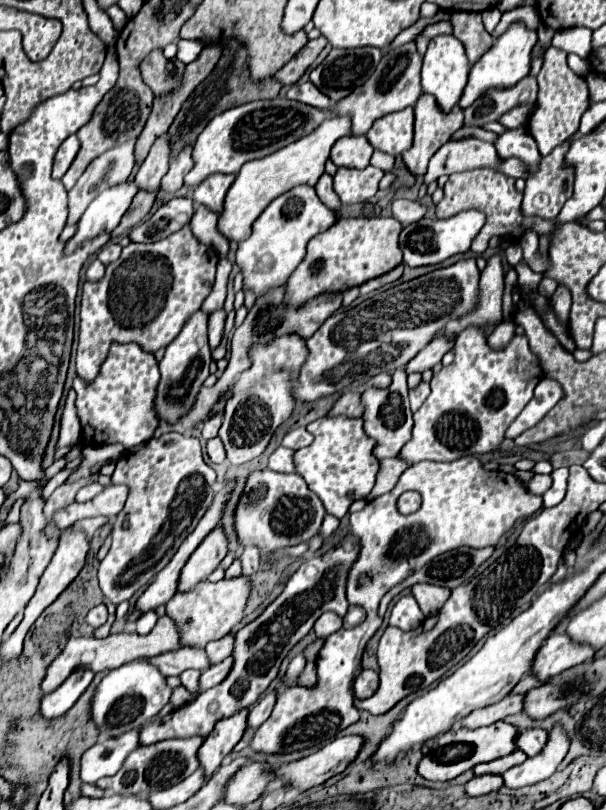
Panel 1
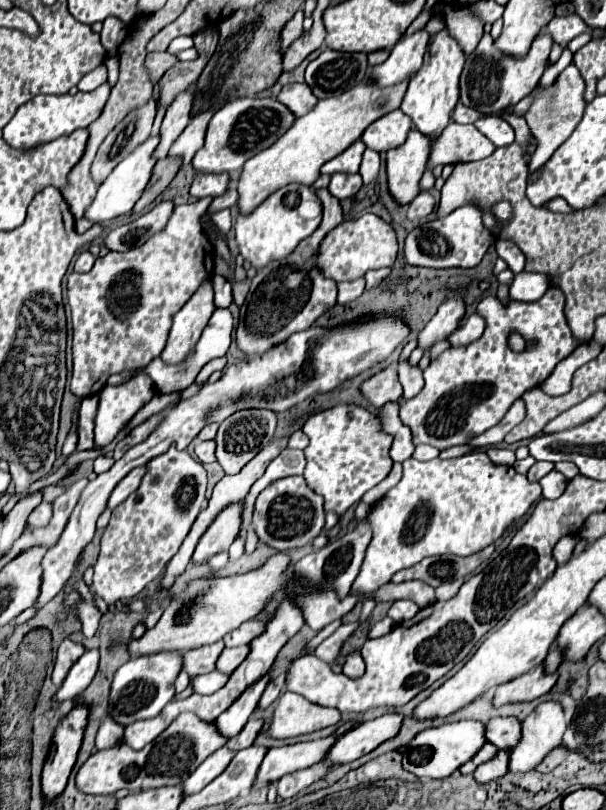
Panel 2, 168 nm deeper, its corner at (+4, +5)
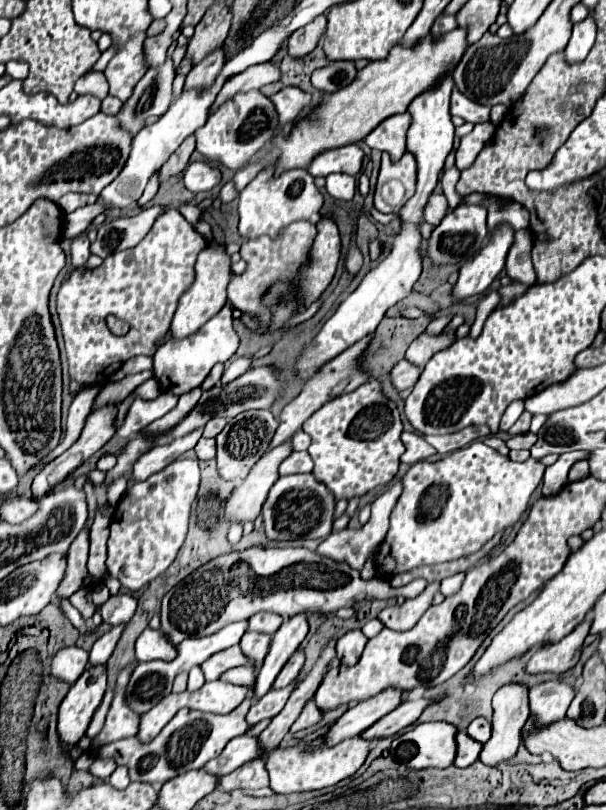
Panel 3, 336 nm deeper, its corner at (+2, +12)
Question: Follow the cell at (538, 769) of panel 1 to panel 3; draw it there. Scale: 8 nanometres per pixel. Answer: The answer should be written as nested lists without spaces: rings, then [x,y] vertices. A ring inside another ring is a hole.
[[[556,680],[530,688],[530,714],[534,716],[534,726],[544,728],[552,722],[564,720],[572,698],[574,688]]]

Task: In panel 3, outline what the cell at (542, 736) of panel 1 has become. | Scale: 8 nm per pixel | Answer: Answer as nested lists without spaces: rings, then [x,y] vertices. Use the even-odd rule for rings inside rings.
[[[476,718],[472,720],[472,724],[468,726],[468,734],[478,740],[478,742],[488,742],[492,736],[492,722],[488,722],[486,718]]]

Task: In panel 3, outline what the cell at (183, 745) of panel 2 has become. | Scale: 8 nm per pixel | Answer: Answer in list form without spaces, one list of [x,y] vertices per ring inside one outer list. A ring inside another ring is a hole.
[[[246,698],[238,708],[232,710],[232,714],[224,714],[224,716],[182,708],[176,712],[176,716],[162,728],[162,732],[152,742],[142,744],[136,738],[116,740],[116,742],[104,744],[104,748],[98,750],[98,758],[110,758],[118,766],[126,766],[130,780],[134,782],[164,784],[188,770],[202,768],[208,760],[216,758],[232,738],[242,736],[248,730],[246,712],[250,706],[252,706],[252,698]]]

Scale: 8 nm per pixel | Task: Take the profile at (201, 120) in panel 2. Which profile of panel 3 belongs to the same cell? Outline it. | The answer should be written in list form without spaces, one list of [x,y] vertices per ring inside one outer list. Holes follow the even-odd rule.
[[[270,62],[266,64],[256,64],[256,66],[250,66],[246,68],[244,72],[228,78],[222,86],[222,90],[218,92],[214,104],[210,106],[208,114],[212,114],[214,110],[218,110],[226,100],[230,100],[234,94],[238,92],[250,92],[250,90],[260,90],[264,84],[270,84],[270,82],[276,82],[280,76],[278,68],[274,68]]]

